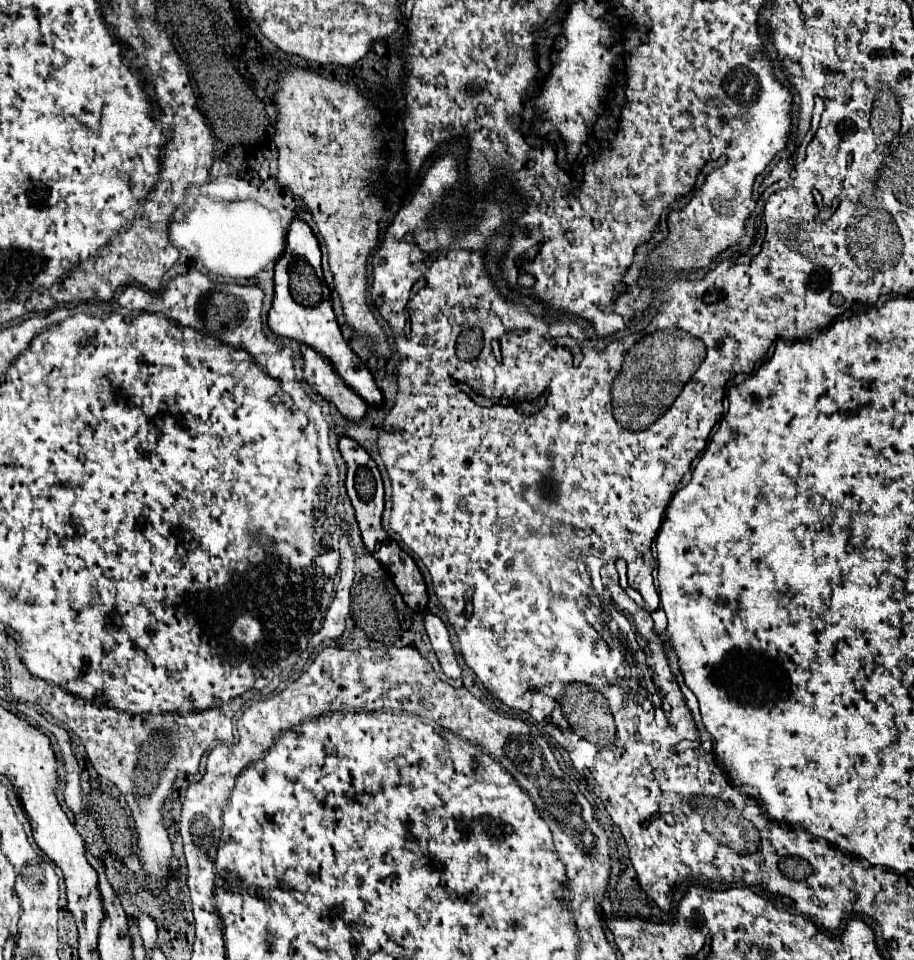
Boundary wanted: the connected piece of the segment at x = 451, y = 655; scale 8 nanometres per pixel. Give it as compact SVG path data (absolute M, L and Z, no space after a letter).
M425 614L423 624L425 624L427 636L429 636L431 644L433 644L433 650L437 654L439 662L441 662L443 674L449 676L449 678L461 678L461 668L459 668L459 664L455 660L455 652L453 652L453 646L451 646L447 626L435 614Z

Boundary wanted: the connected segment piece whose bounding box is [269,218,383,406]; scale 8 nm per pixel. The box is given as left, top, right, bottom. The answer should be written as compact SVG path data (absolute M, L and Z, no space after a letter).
M295 218L287 228L287 244L281 258L275 264L273 282L275 282L273 286L275 294L273 294L273 304L269 310L269 328L279 336L293 338L299 344L307 344L315 348L317 352L321 352L325 358L331 360L335 372L339 372L345 384L351 386L369 406L381 406L383 394L375 386L371 372L341 336L339 324L331 308L331 290L321 270L319 242L313 230L299 218Z

